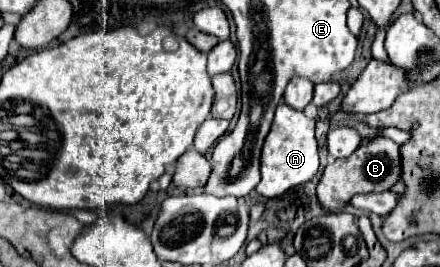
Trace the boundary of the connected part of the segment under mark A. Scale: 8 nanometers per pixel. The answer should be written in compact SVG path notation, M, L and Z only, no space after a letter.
M280 104L276 108L272 128L262 148L262 158L260 158L262 180L258 182L256 192L264 198L276 198L288 192L290 188L312 180L316 172L318 172L318 146L314 138L314 120L308 118L304 112Z

